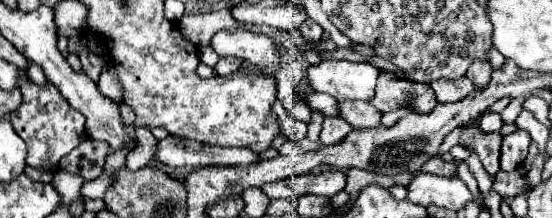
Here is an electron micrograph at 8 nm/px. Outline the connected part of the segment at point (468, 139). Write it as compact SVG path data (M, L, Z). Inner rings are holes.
M461 126L463 146L467 152L475 152L483 162L485 170L495 176L499 172L501 158L501 132L483 132L481 126Z

